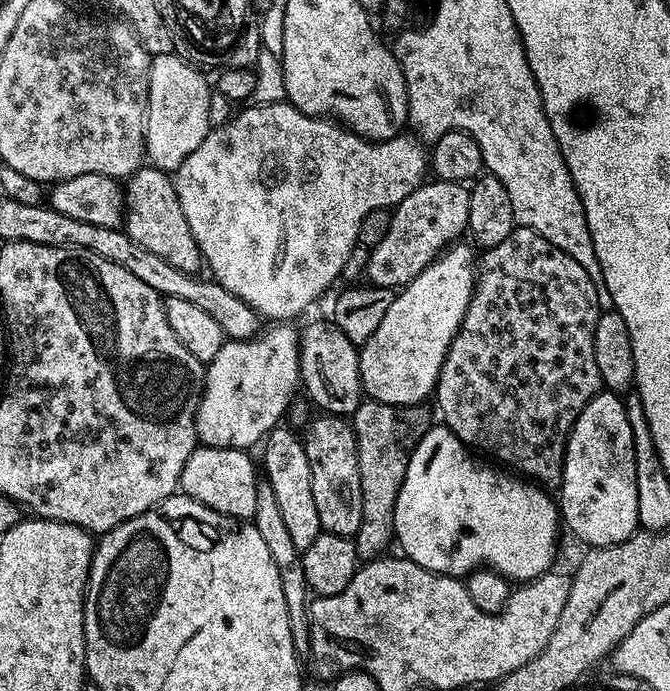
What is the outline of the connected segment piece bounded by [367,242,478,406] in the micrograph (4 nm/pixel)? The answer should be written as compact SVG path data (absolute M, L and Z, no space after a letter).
M464 242L451 247L418 278L411 280L403 291L396 294L401 294L401 296L394 297L392 305L389 303L385 307L384 317L378 330L374 330L374 334L367 340L369 346L378 346L376 352L382 350L382 374L386 374L386 372L392 374L392 384L388 382L388 388L392 388L393 406L414 406L418 404L418 400L433 395L436 380L440 376L444 359L448 354L448 348L452 345L456 331L460 328L460 323L472 297L472 290L478 279L478 271L476 272L475 266L472 265L473 249L469 248L464 245Z

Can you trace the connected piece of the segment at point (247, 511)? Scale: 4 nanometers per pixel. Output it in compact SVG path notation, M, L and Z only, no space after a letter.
M214 448L189 455L180 475L179 491L185 492L192 500L213 508L216 512L225 512L228 516L241 516L241 521L251 521L256 505L257 481L252 478L252 468L248 454L239 448Z

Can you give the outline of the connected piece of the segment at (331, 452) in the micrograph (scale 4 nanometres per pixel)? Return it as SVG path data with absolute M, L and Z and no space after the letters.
M324 414L312 424L308 432L306 451L312 467L314 506L318 506L320 527L334 537L355 537L360 525L359 477L354 463L354 432L340 420L331 420Z

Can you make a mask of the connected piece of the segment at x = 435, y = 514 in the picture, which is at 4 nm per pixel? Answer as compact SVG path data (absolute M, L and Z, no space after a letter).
M443 426L432 429L428 444L421 443L413 453L404 485L396 499L393 520L394 536L404 547L403 555L427 572L449 578L464 578L477 570L488 569L512 582L532 582L543 577L556 556L560 528L562 532L558 504L548 497L551 495L543 487L523 484L515 480L520 479L515 475L503 476L468 456L471 456L469 449Z

